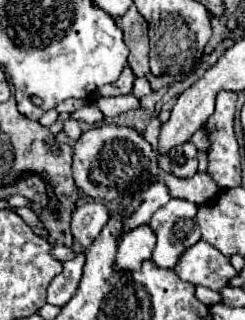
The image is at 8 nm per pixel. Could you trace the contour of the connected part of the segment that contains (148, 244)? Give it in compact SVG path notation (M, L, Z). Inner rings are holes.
M142 224L142 228L134 228L134 232L126 232L122 236L116 256L116 268L138 270L140 264L152 256L152 250L154 250L154 232L150 232L148 224Z

